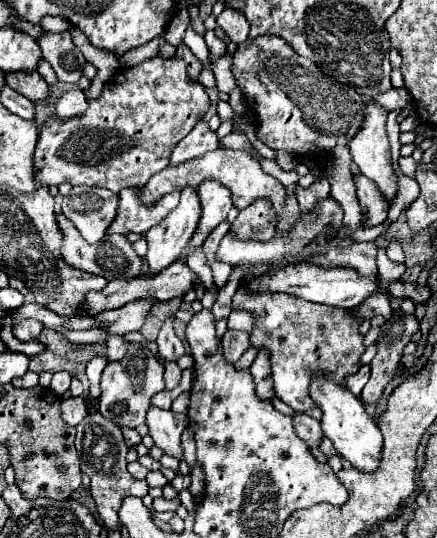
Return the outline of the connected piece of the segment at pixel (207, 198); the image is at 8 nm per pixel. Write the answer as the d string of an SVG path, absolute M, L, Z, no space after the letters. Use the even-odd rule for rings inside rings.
M217 179L203 181L199 185L199 197L201 197L201 205L203 205L203 215L201 215L199 227L197 227L189 247L181 253L181 259L187 257L187 251L191 247L201 247L205 237L209 235L209 231L213 231L213 227L217 227L223 219L227 219L227 213L233 207L231 191L227 191L227 187L223 183L219 183Z

